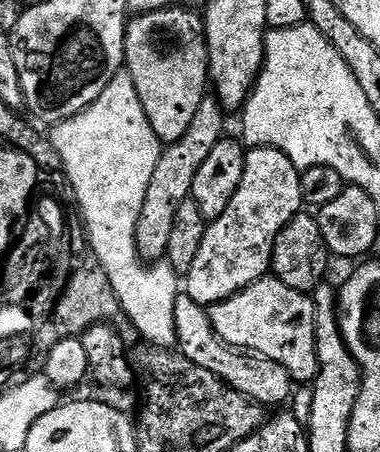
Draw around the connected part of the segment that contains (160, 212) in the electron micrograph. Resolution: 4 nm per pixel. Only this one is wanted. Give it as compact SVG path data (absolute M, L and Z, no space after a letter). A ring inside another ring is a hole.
M205 97L202 105L198 105L198 113L194 113L194 121L190 121L190 129L186 129L186 137L163 148L154 169L154 177L150 177L150 189L146 189L146 199L138 217L136 244L141 259L160 261L167 256L178 205L182 205L182 201L191 196L194 173L198 173L202 161L206 161L207 155L214 150L214 145L218 145L218 141L225 138L224 118L226 112L220 102L215 97Z

